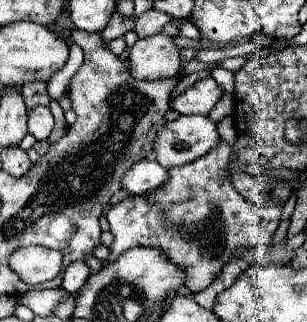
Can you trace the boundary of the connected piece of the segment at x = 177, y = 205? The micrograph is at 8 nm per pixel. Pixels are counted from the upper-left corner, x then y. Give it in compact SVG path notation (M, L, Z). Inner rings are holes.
M225 141L209 155L169 169L169 183L151 195L129 197L107 211L107 221L115 241L107 261L115 261L131 247L159 247L171 261L183 265L187 271L187 287L193 293L203 291L213 283L221 267L229 261L237 247L271 245L271 235L279 225L283 203L269 197L265 205L241 197L231 185L227 161L231 149Z

